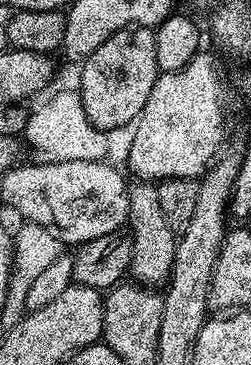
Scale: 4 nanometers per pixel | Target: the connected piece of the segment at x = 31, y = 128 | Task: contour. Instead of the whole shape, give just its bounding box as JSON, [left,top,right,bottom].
[24,88,107,162]

